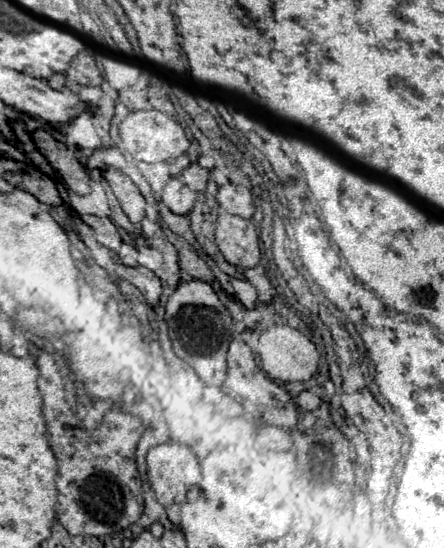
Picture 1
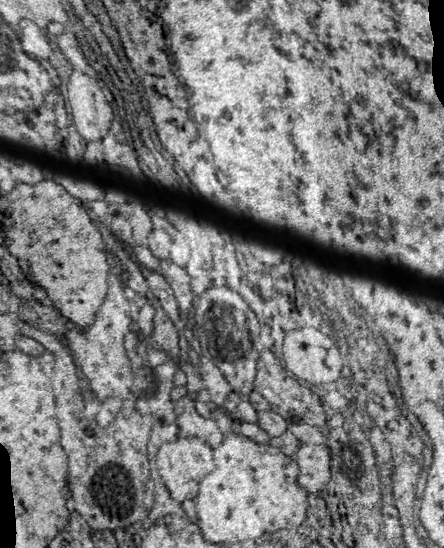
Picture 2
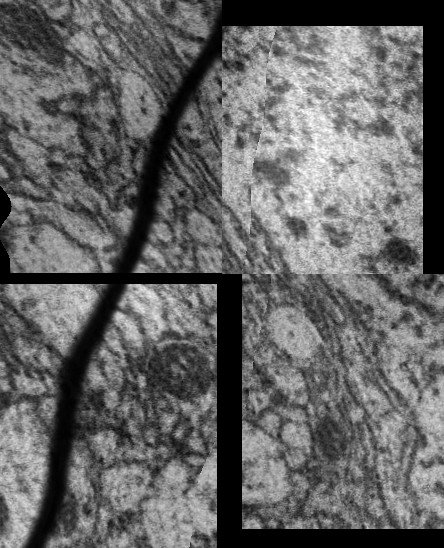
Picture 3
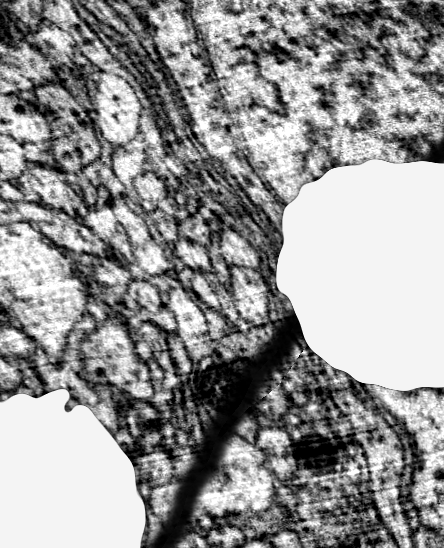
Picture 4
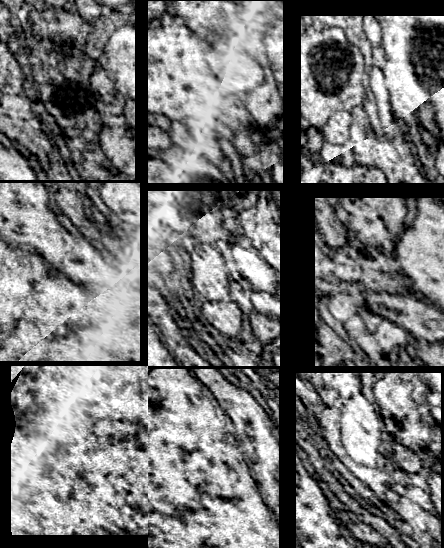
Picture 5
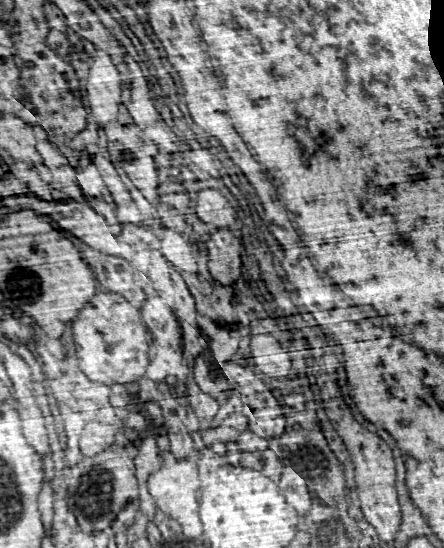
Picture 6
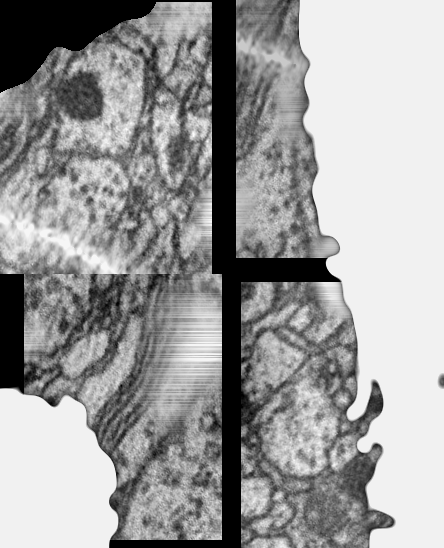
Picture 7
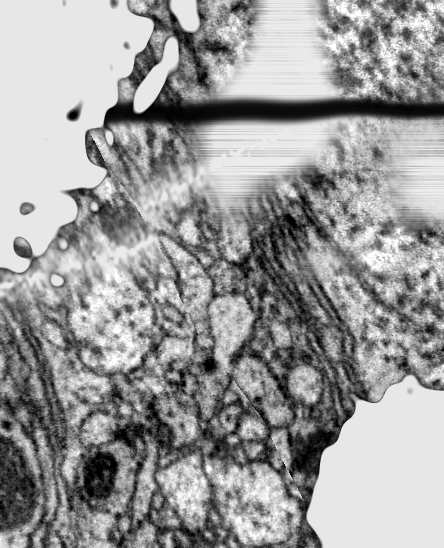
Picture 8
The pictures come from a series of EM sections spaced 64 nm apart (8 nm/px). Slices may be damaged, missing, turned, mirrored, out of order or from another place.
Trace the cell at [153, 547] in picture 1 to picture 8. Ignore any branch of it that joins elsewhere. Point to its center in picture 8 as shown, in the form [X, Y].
[146, 537]

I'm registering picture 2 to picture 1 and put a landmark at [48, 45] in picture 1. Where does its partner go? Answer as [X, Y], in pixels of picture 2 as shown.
[21, 86]

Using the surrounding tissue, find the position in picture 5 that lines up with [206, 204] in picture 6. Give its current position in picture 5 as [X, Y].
[233, 320]

